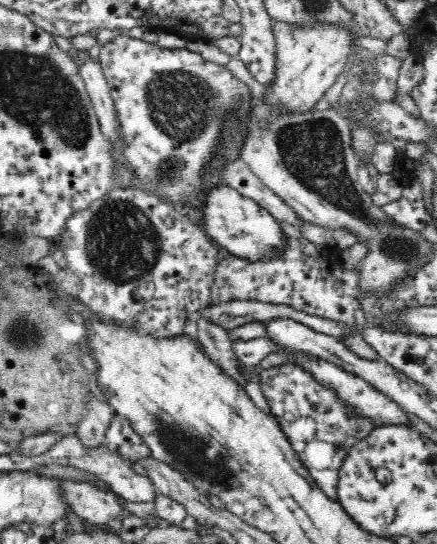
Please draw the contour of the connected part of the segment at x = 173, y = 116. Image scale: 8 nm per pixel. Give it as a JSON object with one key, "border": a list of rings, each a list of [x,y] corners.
{"border":[[[127,35],[117,36],[108,42],[101,49],[98,62],[110,86],[125,133],[125,157],[138,172],[137,179],[120,165],[118,186],[142,187],[152,194],[159,194],[165,201],[179,206],[183,211],[196,206],[204,190],[204,165],[215,151],[214,146],[222,142],[218,137],[220,113],[224,113],[224,109],[242,112],[244,108],[251,107],[252,98],[246,84],[237,80],[225,66],[205,62],[202,56],[188,48],[162,49],[156,44]]]}

